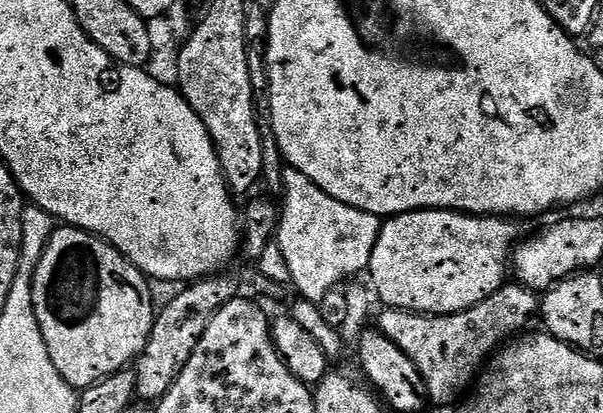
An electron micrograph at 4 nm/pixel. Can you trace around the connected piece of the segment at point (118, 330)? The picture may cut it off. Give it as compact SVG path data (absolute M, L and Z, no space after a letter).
M69 226L55 227L34 275L34 309L60 378L75 390L85 390L129 369L146 348L154 325L156 309L150 293L150 280L118 249L93 232Z

